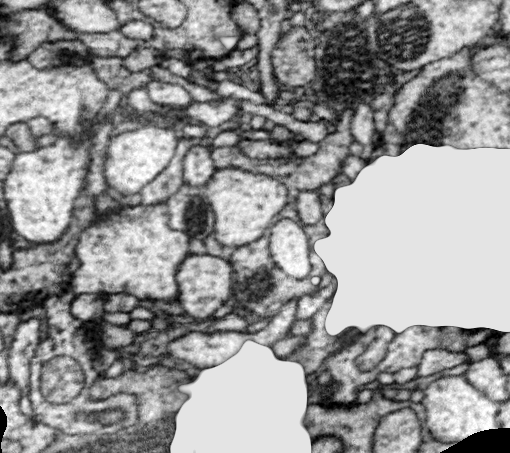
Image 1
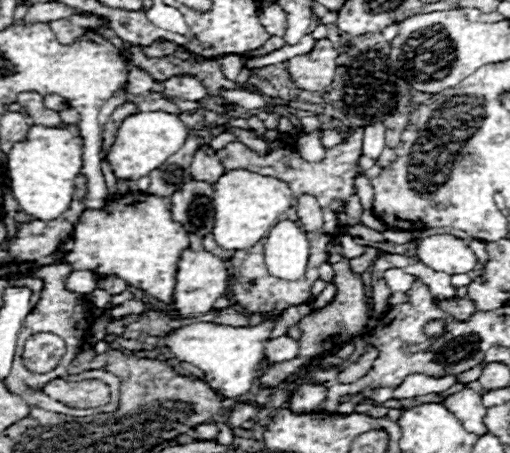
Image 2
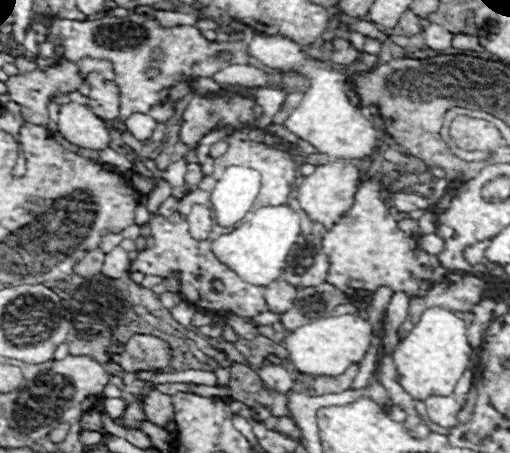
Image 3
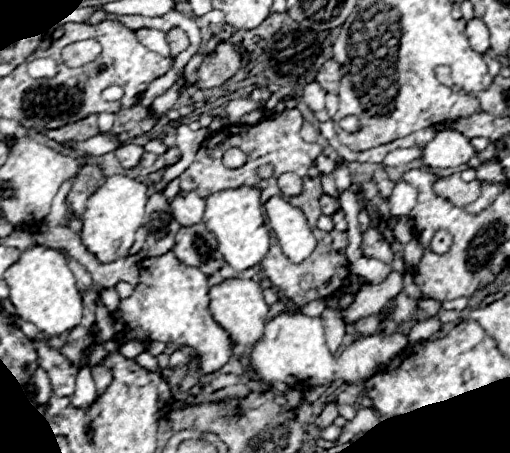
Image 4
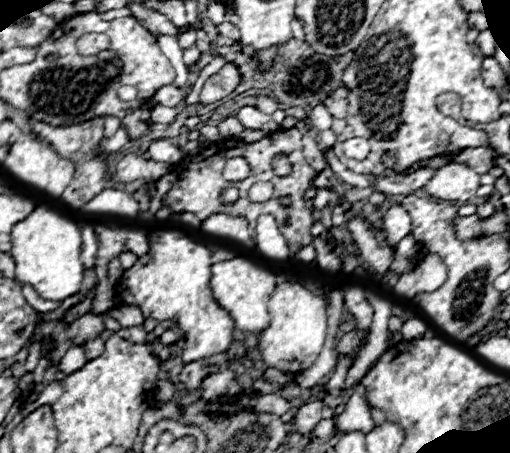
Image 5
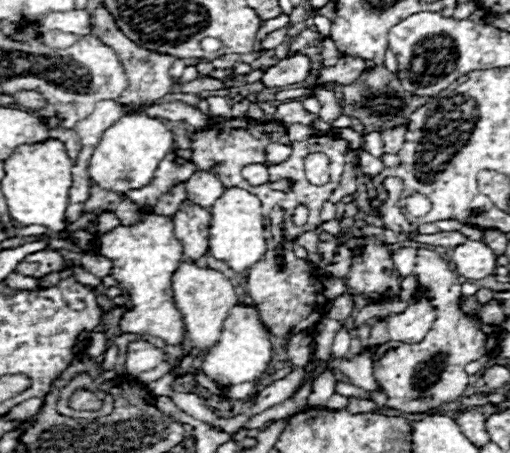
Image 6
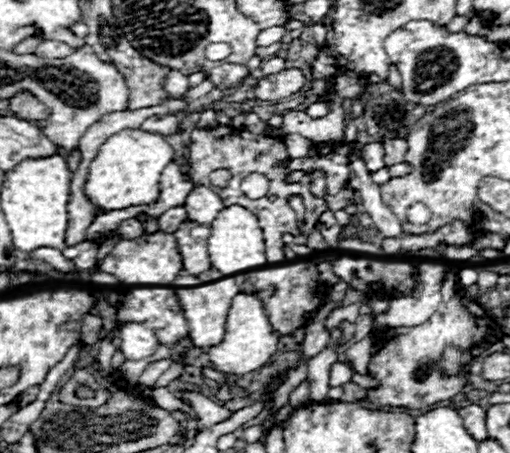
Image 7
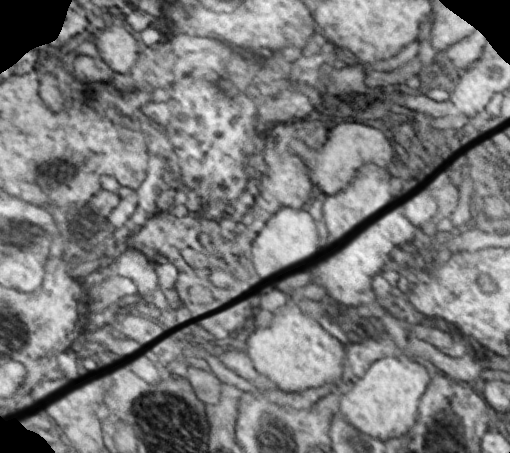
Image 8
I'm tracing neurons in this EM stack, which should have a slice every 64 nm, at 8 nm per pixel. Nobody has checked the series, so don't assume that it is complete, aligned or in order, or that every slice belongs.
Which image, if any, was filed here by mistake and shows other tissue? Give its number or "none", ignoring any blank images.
none

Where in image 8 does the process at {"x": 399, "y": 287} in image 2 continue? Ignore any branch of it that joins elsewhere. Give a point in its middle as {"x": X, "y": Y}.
{"x": 160, "y": 112}

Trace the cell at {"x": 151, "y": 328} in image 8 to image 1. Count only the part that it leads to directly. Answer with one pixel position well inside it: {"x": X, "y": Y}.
{"x": 295, "y": 59}

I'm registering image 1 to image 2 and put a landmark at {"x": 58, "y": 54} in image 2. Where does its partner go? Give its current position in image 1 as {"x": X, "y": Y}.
{"x": 37, "y": 81}

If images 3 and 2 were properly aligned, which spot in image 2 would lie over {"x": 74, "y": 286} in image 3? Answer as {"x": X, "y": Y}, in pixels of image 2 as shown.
{"x": 401, "y": 104}

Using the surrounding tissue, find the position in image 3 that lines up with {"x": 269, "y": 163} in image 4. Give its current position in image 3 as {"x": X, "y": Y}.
{"x": 196, "y": 255}

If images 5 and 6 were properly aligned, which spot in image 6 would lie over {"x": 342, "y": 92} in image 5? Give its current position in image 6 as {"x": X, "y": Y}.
{"x": 402, "y": 128}

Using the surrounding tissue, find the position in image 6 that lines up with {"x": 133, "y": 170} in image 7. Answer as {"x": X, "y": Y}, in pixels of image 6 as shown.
{"x": 132, "y": 157}

